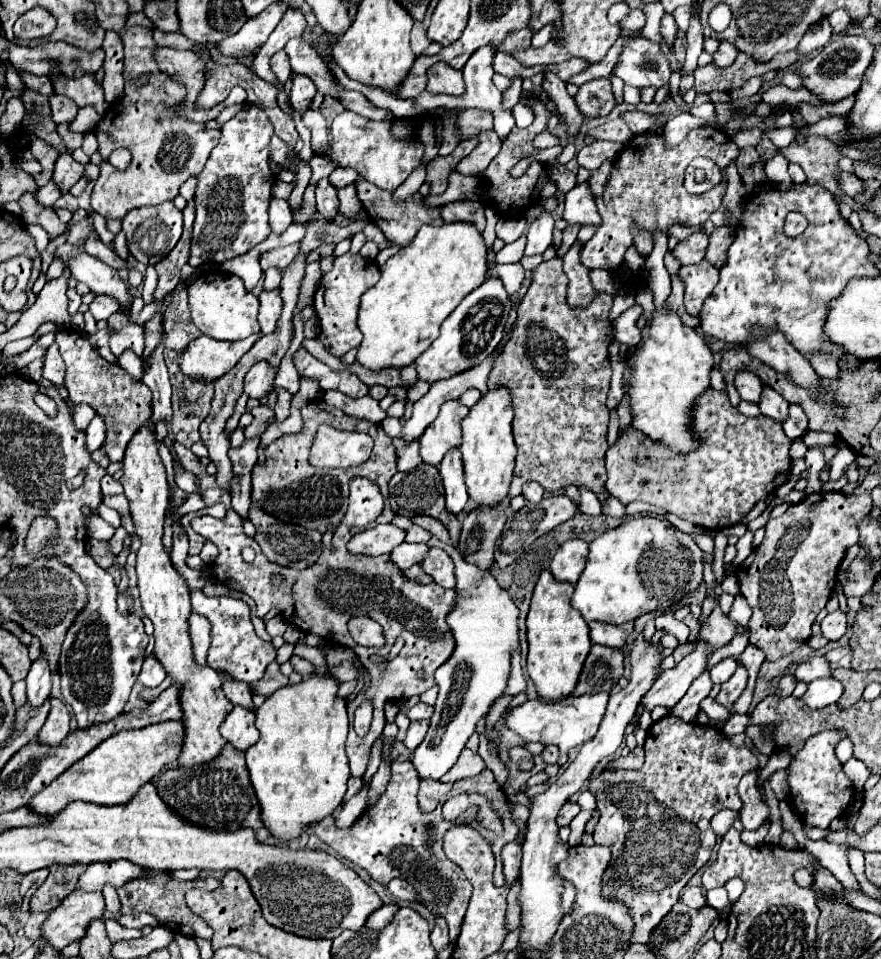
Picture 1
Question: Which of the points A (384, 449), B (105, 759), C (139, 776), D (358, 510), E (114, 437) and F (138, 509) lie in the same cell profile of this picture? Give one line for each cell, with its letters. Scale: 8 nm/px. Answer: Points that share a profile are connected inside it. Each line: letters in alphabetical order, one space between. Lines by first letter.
A
B C
D
E
F

